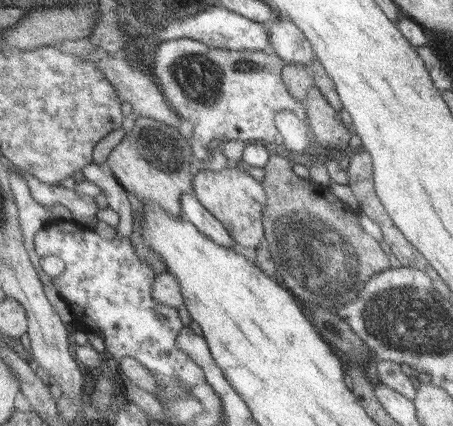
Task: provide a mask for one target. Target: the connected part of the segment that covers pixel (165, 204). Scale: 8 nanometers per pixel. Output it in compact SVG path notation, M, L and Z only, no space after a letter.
M138 117L132 130L110 152L106 164L123 188L140 202L156 202L170 216L182 217L180 198L184 194L193 194L192 177L197 167L194 148L187 136L183 137L178 129L157 120Z

